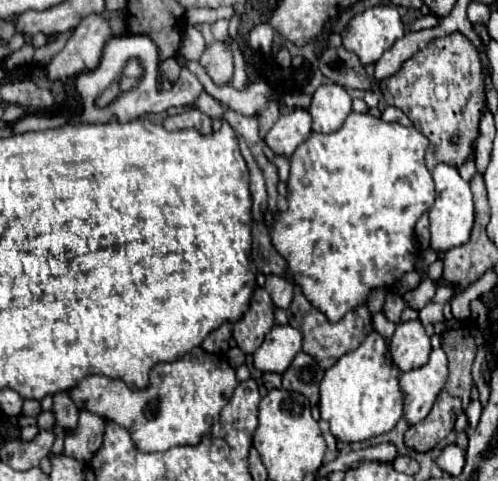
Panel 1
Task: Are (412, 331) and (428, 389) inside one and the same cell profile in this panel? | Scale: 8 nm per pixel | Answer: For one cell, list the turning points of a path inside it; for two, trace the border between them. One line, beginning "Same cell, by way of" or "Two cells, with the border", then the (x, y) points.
Two cells, with the border (401, 373), (407, 373), (412, 371), (412, 369), (418, 369), (418, 367), (426, 365), (432, 350)

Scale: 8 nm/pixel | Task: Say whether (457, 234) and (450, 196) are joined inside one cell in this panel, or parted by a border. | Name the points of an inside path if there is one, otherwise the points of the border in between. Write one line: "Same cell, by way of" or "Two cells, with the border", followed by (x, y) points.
Same cell, by way of (462, 213)

